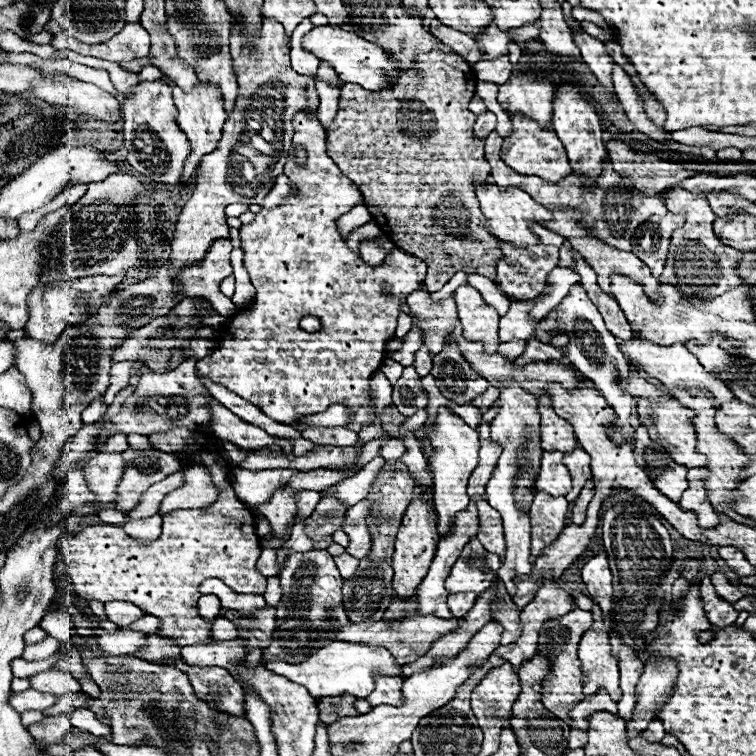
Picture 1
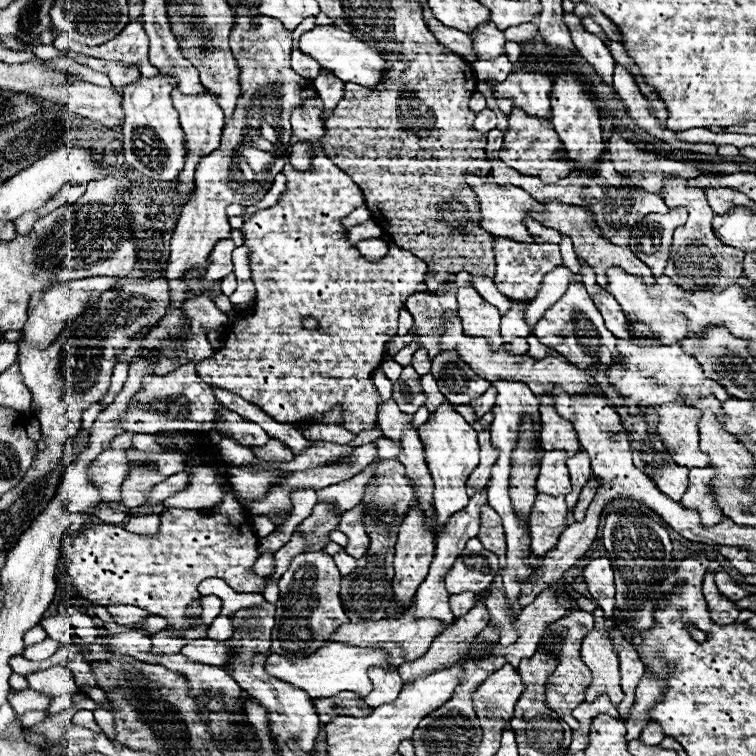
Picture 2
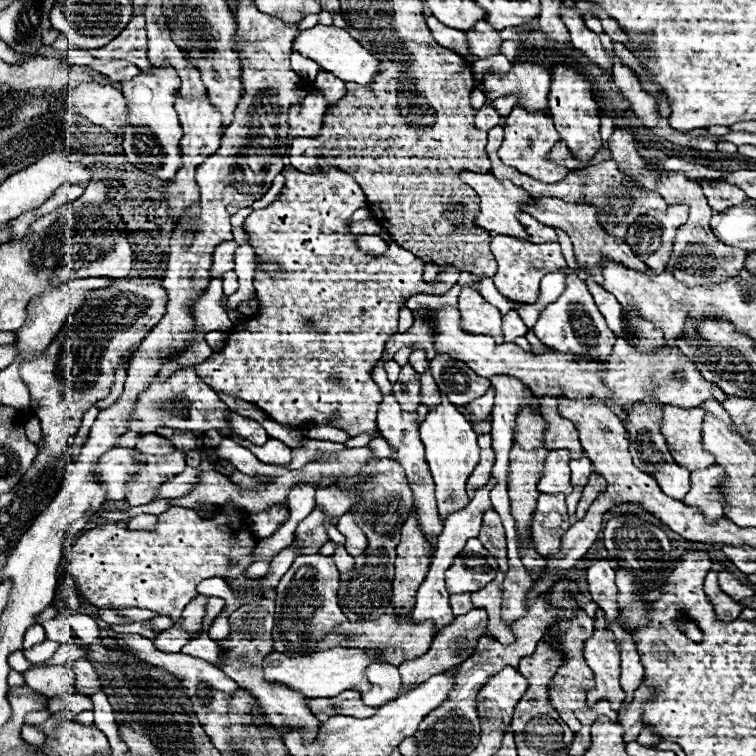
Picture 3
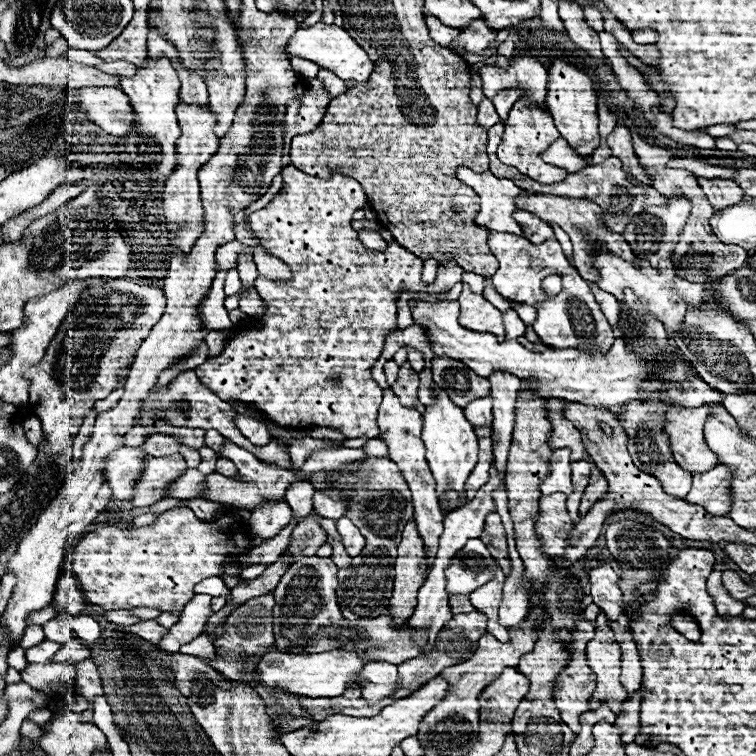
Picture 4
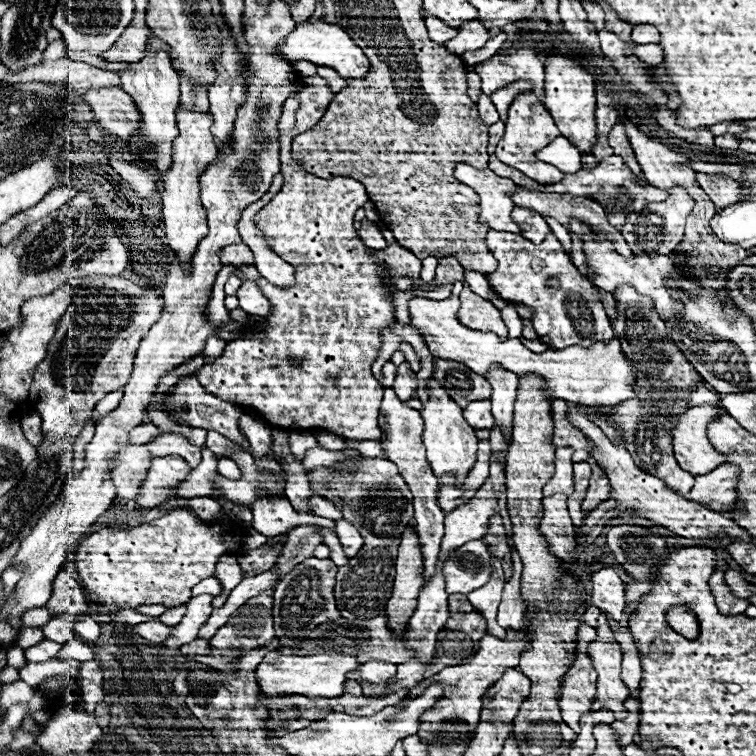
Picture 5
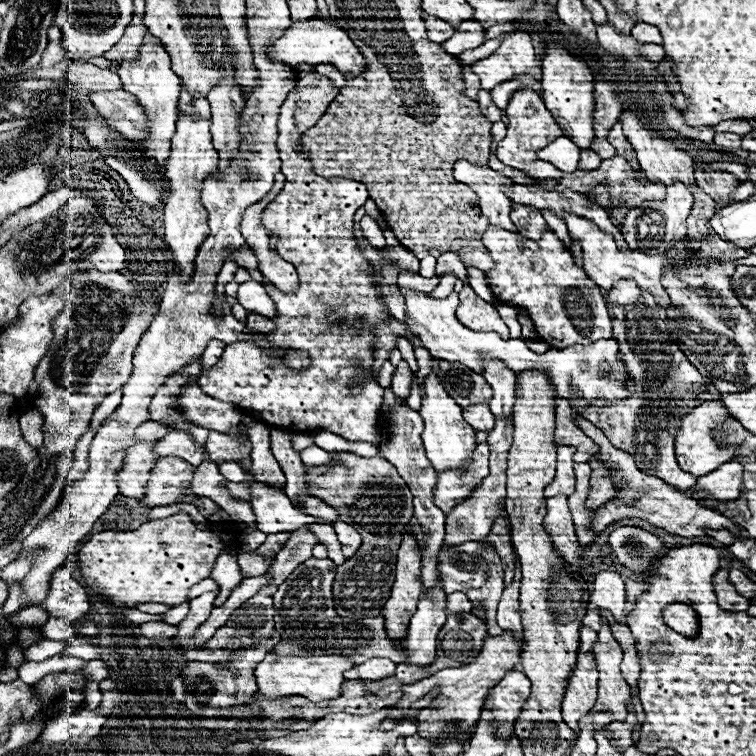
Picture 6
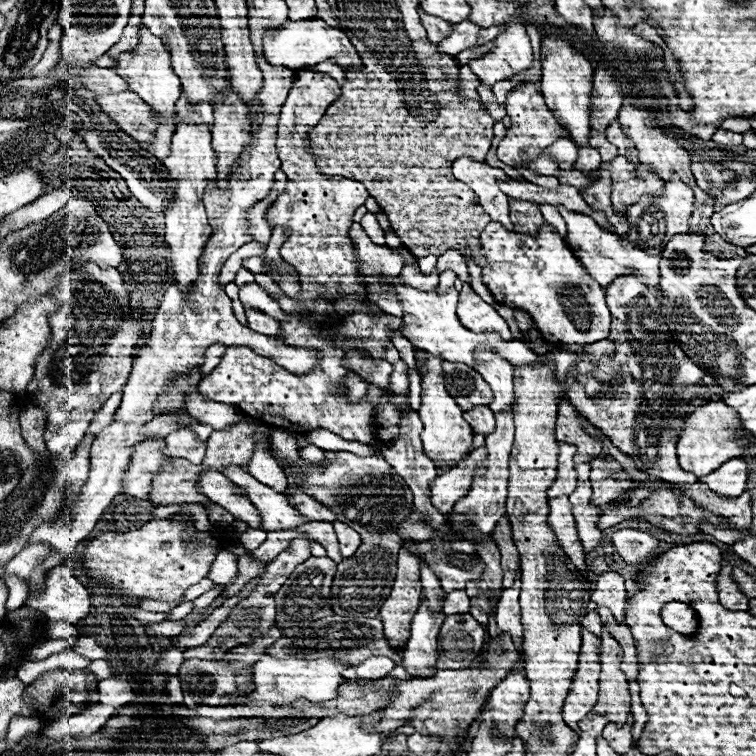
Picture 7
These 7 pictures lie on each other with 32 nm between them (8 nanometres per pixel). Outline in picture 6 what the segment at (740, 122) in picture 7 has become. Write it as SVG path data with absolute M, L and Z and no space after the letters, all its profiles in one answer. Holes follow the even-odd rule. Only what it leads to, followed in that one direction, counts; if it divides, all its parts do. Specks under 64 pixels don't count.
M725 120L713 126L715 133L731 132L743 136L752 130L748 120Z

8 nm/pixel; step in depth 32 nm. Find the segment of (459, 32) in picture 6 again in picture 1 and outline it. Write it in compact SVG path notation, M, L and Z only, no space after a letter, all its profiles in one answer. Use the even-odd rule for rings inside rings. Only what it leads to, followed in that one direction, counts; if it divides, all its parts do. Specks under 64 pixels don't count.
M490 24L490 28L486 28L486 32L482 32L482 36L476 36L480 48L486 52L486 60L498 58L508 54L508 44L516 42L508 36L508 30L500 30L496 24Z

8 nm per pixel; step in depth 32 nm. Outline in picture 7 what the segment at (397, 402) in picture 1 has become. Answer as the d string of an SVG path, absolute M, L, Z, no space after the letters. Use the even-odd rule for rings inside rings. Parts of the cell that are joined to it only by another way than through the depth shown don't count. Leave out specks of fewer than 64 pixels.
M396 362L394 364L394 372L390 376L390 384L388 384L388 390L392 390L394 394L408 394L408 366L406 362Z

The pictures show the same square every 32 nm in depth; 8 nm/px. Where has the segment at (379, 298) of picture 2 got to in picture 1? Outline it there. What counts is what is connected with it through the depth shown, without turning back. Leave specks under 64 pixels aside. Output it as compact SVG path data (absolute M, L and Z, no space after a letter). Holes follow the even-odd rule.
M298 112L294 116L294 128L296 134L292 138L292 148L306 150L306 164L298 166L290 152L284 174L298 190L298 196L288 198L278 208L258 212L252 224L240 226L244 266L256 288L256 296L250 308L232 316L232 320L218 330L218 348L212 350L210 356L198 360L196 368L210 380L258 406L268 418L280 424L290 424L302 416L324 412L330 404L346 404L356 412L354 432L358 432L374 418L370 406L370 378L382 366L386 342L394 336L398 306L412 290L422 286L426 264L416 256L394 248L382 266L370 268L348 250L346 242L336 232L336 218L362 202L362 194L326 154L326 130L318 124L316 114ZM384 286L392 288L392 296L382 294ZM304 316L320 318L322 328L312 334L302 330L300 320Z

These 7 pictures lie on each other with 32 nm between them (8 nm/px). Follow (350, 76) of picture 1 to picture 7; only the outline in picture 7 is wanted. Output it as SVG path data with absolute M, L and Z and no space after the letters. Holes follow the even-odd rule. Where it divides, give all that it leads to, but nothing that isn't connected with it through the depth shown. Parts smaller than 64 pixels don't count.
M318 18L298 20L298 22L290 22L290 24L278 28L278 32L274 32L270 36L270 42L266 44L266 58L272 64L286 66L290 70L300 70L302 66L314 66L314 64L320 64L326 60L336 60L336 64L340 68L344 68L346 72L358 70L362 66L362 58L358 56L356 48L352 46L350 38L346 36L346 32L340 28L328 26L324 20L318 20Z

